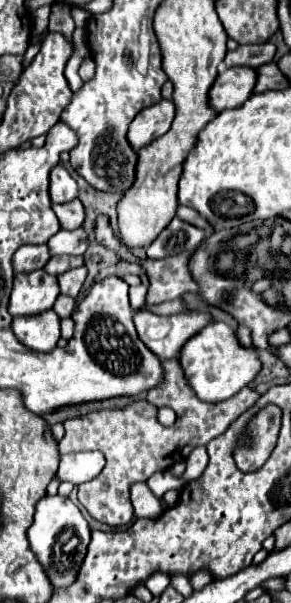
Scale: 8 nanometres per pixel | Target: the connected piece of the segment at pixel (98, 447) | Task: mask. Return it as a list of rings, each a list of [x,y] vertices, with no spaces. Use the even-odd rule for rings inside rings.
[[[178,359],[162,361],[162,371],[164,375],[160,385],[156,385],[156,389],[148,391],[146,395],[150,403],[132,401],[124,409],[100,409],[62,421],[66,435],[62,441],[58,441],[60,455],[76,451],[100,451],[102,455],[106,455],[106,467],[102,469],[102,473],[92,481],[78,485],[80,503],[94,519],[106,525],[122,527],[132,521],[134,513],[130,503],[130,487],[136,481],[146,481],[150,475],[170,469],[178,461],[186,461],[194,447],[208,445],[260,397],[256,389],[246,387],[246,397],[230,397],[222,403],[204,403],[194,395],[194,391],[186,383]],[[164,405],[174,409],[176,413],[176,423],[172,425],[172,429],[160,425],[156,417],[158,407]]]

